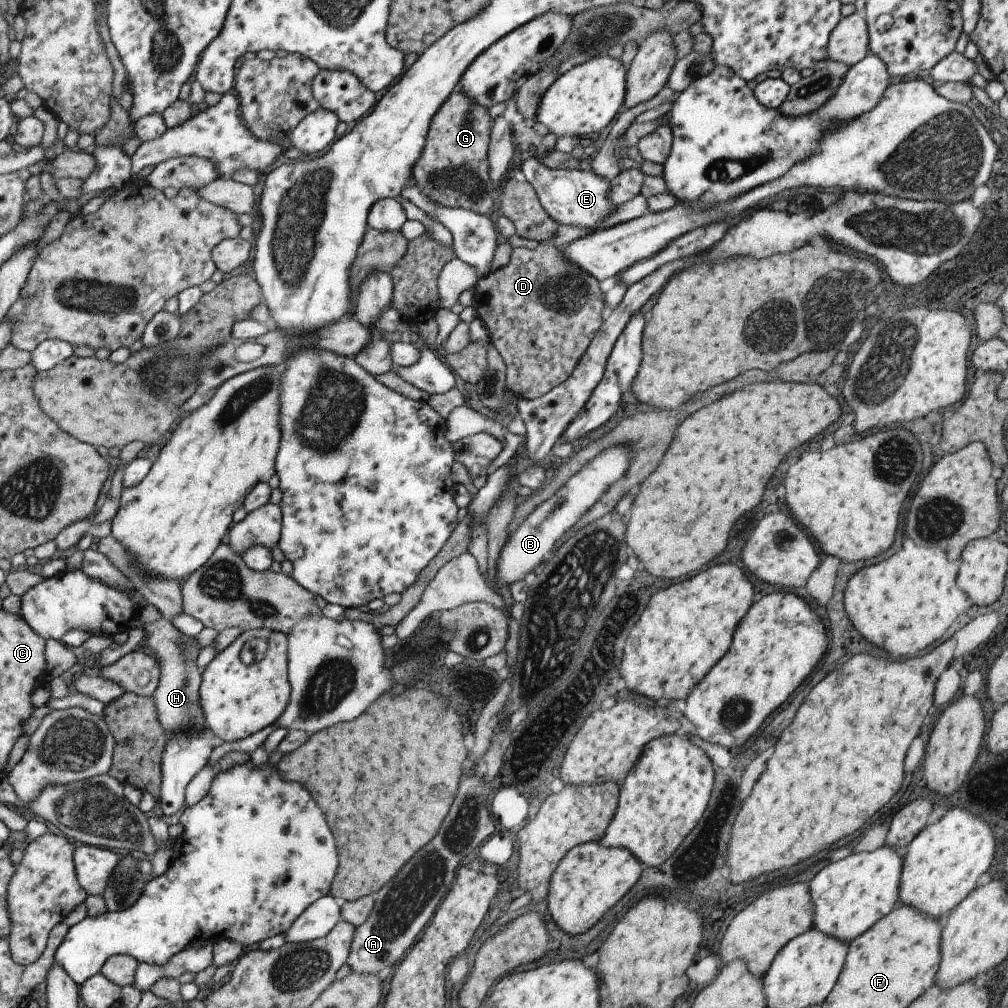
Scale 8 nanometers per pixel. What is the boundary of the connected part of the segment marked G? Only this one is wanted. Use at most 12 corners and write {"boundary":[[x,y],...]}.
{"boundary":[[452,91],[410,178],[441,207],[493,216],[488,109]]}

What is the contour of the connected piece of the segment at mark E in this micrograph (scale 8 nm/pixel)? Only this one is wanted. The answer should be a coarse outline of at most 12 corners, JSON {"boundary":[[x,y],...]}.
{"boundary":[[520,170],[559,225],[594,230],[616,207],[591,170]]}

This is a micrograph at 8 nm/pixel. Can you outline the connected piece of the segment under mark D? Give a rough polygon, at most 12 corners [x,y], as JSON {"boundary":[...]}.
{"boundary":[[515,247],[473,286],[505,386],[539,398],[603,320],[561,248]]}

